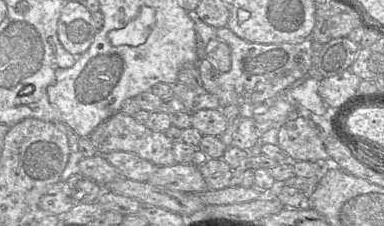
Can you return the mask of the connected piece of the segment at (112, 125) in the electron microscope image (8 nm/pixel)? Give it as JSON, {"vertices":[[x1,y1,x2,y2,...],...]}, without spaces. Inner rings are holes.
{"vertices":[[120,111,103,121,90,134,89,139,98,154,106,155,110,152,124,151,153,163,156,166,171,166,175,164,173,154,174,143,164,132,149,129,146,125,137,122,133,116]]}

